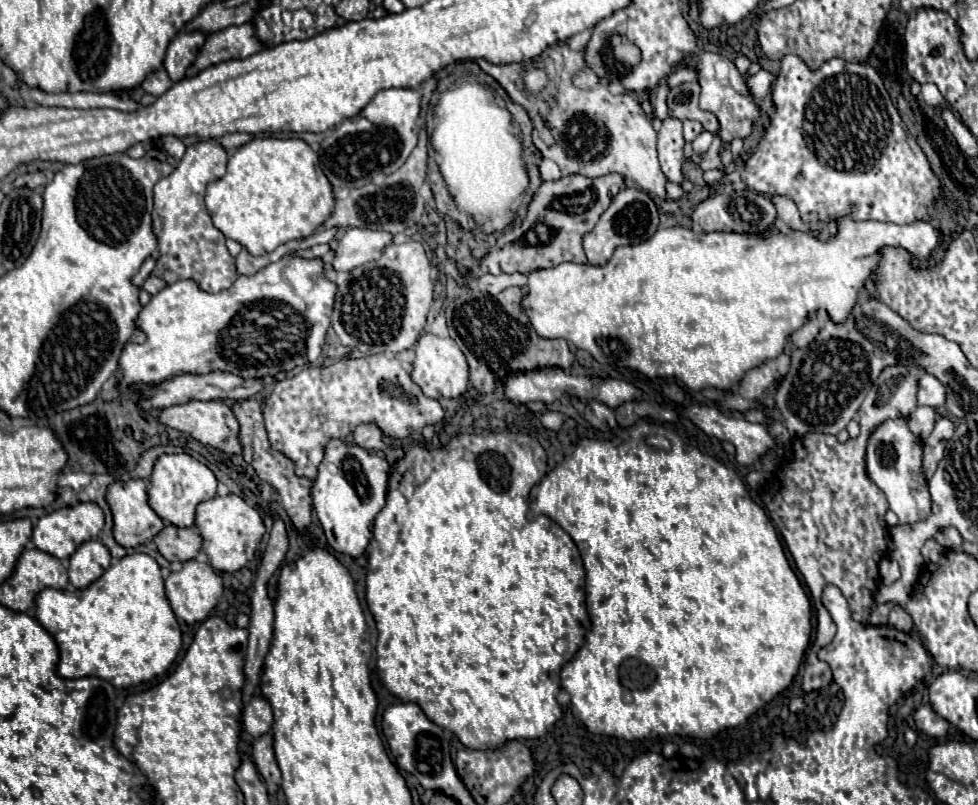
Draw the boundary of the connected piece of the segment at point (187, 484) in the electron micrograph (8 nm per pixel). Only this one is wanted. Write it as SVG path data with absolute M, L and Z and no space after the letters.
M165 454L157 460L153 468L151 488L147 494L149 494L151 508L165 522L179 526L179 528L193 528L197 504L217 496L217 478L205 464L197 462L189 454Z

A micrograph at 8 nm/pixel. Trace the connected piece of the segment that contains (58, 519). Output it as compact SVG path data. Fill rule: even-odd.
M93 502L77 504L73 508L61 508L61 510L55 510L47 516L39 518L39 522L33 530L33 542L39 550L43 550L59 560L67 560L81 544L99 538L99 534L103 532L103 526L105 526L105 518L97 504L93 504Z

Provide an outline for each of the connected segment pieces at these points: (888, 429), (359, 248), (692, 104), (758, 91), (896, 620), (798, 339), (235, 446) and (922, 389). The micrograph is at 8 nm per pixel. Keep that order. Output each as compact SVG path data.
M905 418L885 420L869 434L867 440L867 452L865 452L867 476L885 492L889 508L899 516L901 524L919 522L927 518L931 512L931 496L927 480L921 474L921 454L923 454L923 442L911 434Z
M351 228L343 234L343 238L337 244L333 268L337 272L349 272L361 264L367 264L369 260L377 260L381 254L381 248L391 244L391 236L387 232L373 232L363 228Z
M685 82L677 88L671 88L667 96L669 116L677 120L697 120L703 124L705 130L715 134L719 130L719 122L711 112L699 108L699 90L701 88L697 82Z
M759 70L755 76L749 76L747 86L749 86L749 94L753 100L761 100L769 94L771 90L771 80L773 76L767 70Z
M895 606L889 614L889 626L897 628L897 630L903 630L903 632L909 632L913 628L913 620L901 606Z
M813 314L811 320L809 320L801 330L797 330L797 332L791 336L791 342L793 342L797 348L805 348L805 346L809 346L809 344L815 340L815 336L819 334L819 330L821 330L821 322L819 322L819 318Z
M195 400L195 402L181 404L181 406L165 408L159 414L159 422L169 426L169 428L175 428L179 432L189 432L201 444L217 448L217 450L221 450L225 454L243 454L243 446L239 442L239 422L233 416L231 408L225 402L221 402L221 400L211 400L211 402Z
M923 374L917 392L917 402L931 408L945 406L945 386L933 374Z

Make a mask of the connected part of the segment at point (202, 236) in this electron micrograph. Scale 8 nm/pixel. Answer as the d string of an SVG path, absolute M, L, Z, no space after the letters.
M215 140L197 142L187 148L173 174L155 184L155 210L153 234L157 238L157 264L151 276L161 278L165 284L177 280L195 280L205 292L221 292L237 280L235 258L227 252L225 236L213 226L205 206L205 190L227 172L227 152Z

